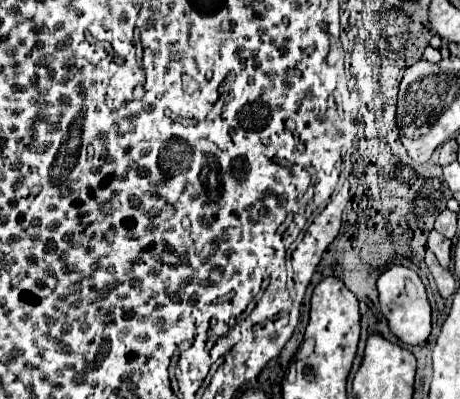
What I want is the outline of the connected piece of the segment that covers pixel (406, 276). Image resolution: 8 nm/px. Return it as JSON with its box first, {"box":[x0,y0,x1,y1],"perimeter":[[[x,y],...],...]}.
{"box":[377,266,431,346],"perimeter":[[[391,266],[379,276],[377,290],[379,290],[379,310],[387,318],[389,330],[403,344],[409,346],[423,344],[431,332],[431,306],[421,278],[407,266]]]}

